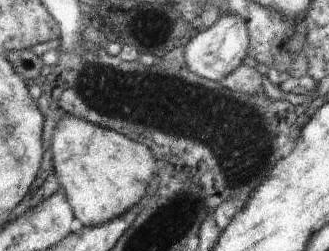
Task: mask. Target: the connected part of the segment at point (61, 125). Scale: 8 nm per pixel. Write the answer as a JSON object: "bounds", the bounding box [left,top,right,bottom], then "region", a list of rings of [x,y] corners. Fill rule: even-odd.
{"bounds":[51,116,158,228],"region":[[[66,116],[57,121],[51,135],[51,150],[62,192],[74,215],[88,228],[108,223],[134,206],[143,204],[149,183],[158,173],[154,154],[144,144],[76,116]]]}

